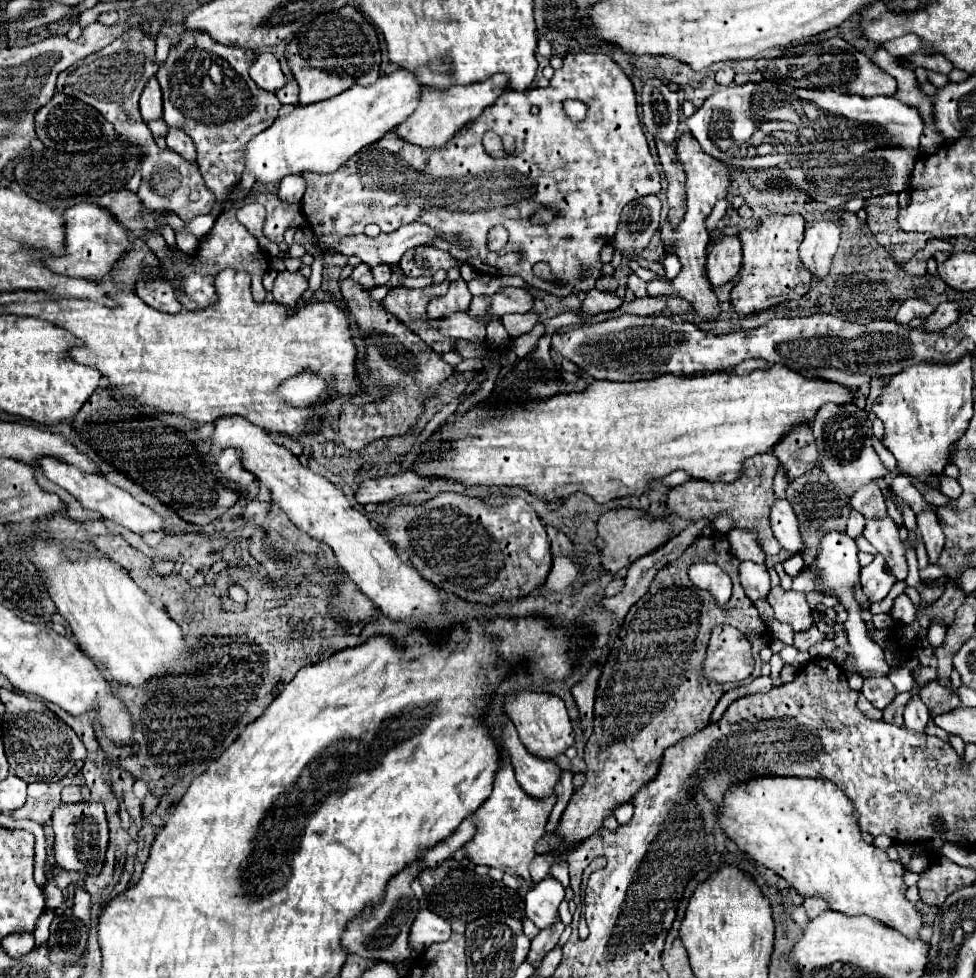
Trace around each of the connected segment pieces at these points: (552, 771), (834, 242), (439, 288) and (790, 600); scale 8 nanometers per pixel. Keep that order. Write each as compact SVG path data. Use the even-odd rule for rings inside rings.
M505 718L503 730L503 748L511 754L511 764L515 766L517 782L521 788L535 800L543 800L553 794L555 784L561 778L561 768L553 760L533 758L521 744L515 726L509 718Z
M815 222L807 226L805 240L801 242L799 254L803 266L813 274L813 278L825 278L831 270L831 260L839 246L841 230L833 222Z
M443 280L441 284L433 284L433 286L421 288L421 290L397 286L381 302L381 304L385 304L385 310L389 310L397 318L401 318L401 322L405 326L409 326L413 332L417 332L417 336L423 338L423 342L429 344L439 354L455 350L455 344L451 338L441 338L437 328L431 328L433 320L427 318L425 308L427 308L429 300L443 296L447 292L447 286L449 286L449 280Z
M777 586L777 588L771 588L767 602L775 610L775 618L779 622L791 624L795 632L809 630L809 626L813 624L813 612L803 592L793 592L793 590L787 592L781 586Z

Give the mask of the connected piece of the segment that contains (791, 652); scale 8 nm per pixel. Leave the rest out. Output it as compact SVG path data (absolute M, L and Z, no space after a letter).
M786 645L778 655L785 661L785 663L791 664L797 668L802 668L811 661L808 651L799 651L795 647L788 645Z

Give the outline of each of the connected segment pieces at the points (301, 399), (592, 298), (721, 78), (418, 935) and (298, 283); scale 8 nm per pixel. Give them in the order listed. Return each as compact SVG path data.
M305 372L297 378L289 378L277 394L285 398L285 402L297 406L297 408L313 408L311 404L317 404L317 396L325 390L325 380L313 372Z
M595 288L595 290L587 292L587 298L583 300L583 310L589 314L599 314L599 312L617 310L621 304L623 304L623 300L617 294L601 292Z
M723 66L723 68L715 74L715 80L717 80L717 84L721 84L721 86L729 86L729 84L733 84L733 80L735 80L735 70L733 70L731 66Z
M421 910L411 926L409 932L409 944L413 946L413 950L417 950L417 954L421 954L427 946L447 940L451 936L451 924L445 922L443 918L437 918L437 914L433 914L431 910Z
M279 272L275 286L273 286L273 300L283 304L289 312L293 312L295 304L299 302L301 294L307 290L307 278L301 272Z

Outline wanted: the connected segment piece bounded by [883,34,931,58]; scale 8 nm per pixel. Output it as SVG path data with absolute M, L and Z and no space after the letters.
M905 34L905 36L901 36L901 38L893 40L893 42L885 42L883 48L885 48L889 54L893 54L895 58L903 58L903 56L913 54L913 52L931 54L915 34Z

